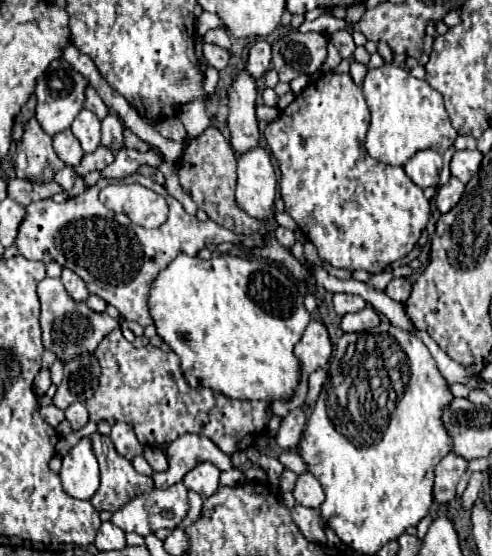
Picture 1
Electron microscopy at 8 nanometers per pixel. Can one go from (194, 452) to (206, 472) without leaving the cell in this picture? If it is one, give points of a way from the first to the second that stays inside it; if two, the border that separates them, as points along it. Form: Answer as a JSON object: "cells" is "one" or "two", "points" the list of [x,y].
{"cells":"two","points":[[183,482],[186,473],[192,471],[192,469],[194,469],[194,467],[196,467],[196,465],[199,465],[200,463],[213,463],[221,471]]}

